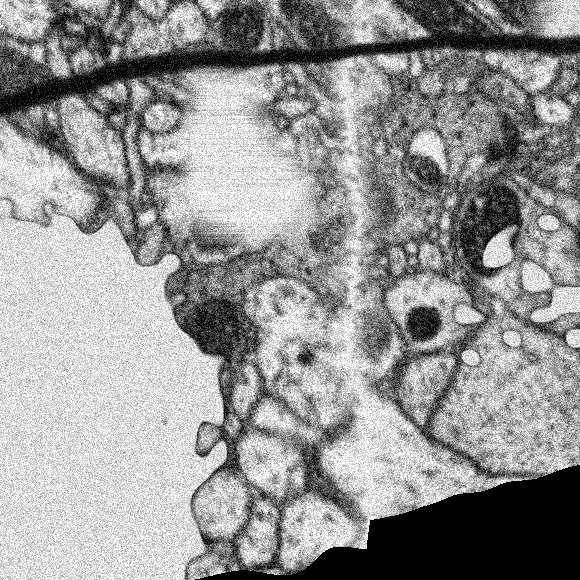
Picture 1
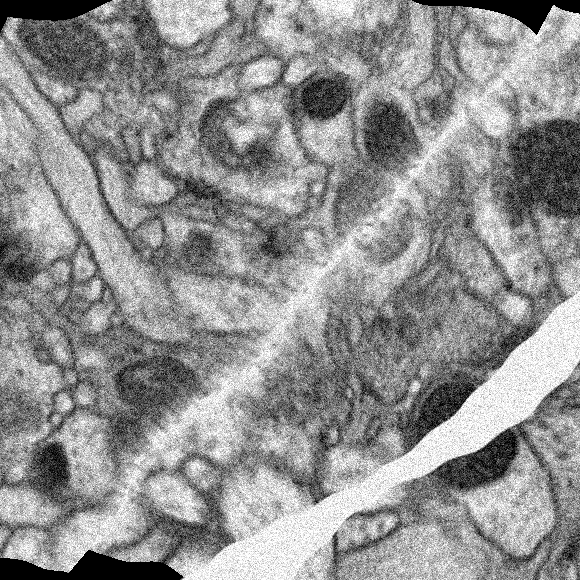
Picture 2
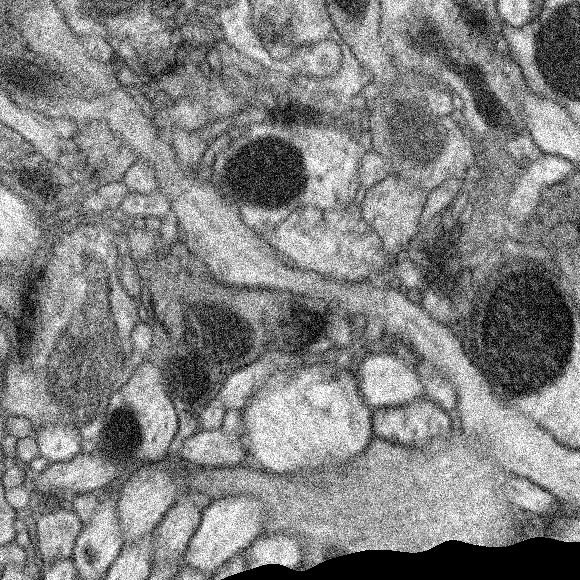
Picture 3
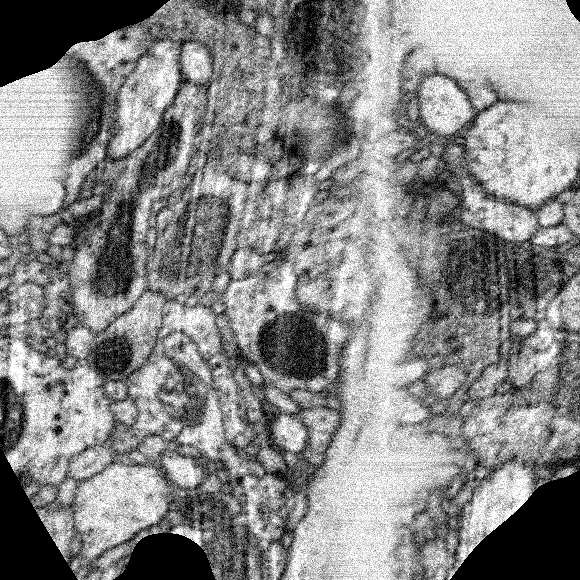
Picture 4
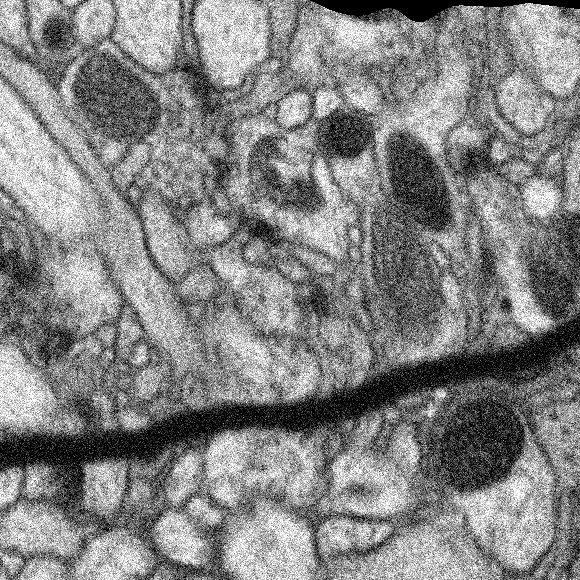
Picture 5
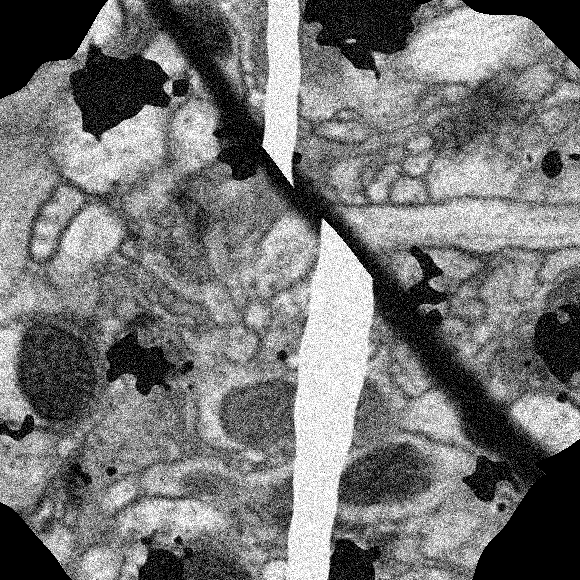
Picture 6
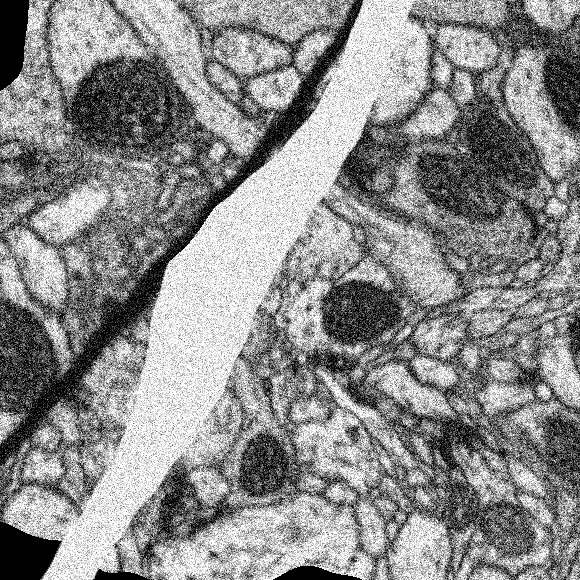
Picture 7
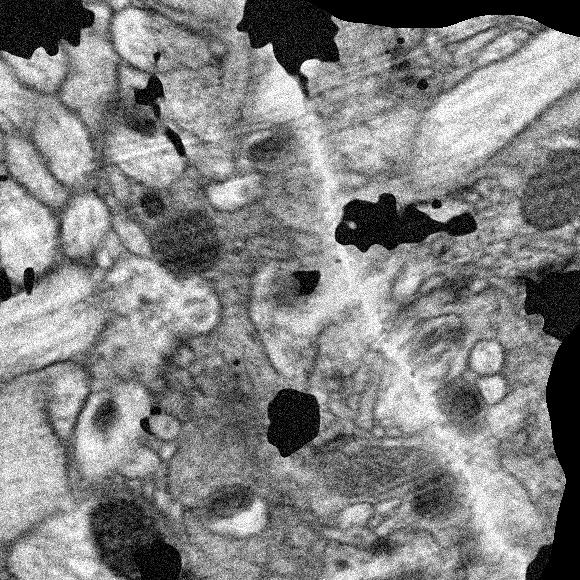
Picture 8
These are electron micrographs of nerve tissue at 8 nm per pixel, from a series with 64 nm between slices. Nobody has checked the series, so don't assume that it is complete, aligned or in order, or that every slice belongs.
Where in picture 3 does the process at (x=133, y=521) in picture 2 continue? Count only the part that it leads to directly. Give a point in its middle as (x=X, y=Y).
(x=145, y=495)

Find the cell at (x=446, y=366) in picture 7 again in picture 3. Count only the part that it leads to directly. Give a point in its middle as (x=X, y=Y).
(x=191, y=113)

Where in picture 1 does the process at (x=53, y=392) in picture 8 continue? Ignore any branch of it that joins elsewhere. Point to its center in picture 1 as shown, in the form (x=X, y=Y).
(x=423, y=384)

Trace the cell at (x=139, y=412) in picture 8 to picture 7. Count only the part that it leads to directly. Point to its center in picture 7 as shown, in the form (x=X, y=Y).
(x=275, y=90)

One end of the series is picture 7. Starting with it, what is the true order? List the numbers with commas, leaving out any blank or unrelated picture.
7, 3, 4, 6, 2, 5, 8, 1

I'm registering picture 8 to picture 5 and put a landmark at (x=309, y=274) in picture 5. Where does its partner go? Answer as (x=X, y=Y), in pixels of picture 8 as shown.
(x=359, y=389)

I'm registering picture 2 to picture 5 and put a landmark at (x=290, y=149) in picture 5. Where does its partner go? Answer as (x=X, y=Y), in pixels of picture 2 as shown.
(x=251, y=112)

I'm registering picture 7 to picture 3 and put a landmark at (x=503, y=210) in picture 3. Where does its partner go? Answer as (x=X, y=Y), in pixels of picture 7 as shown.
(x=113, y=194)

